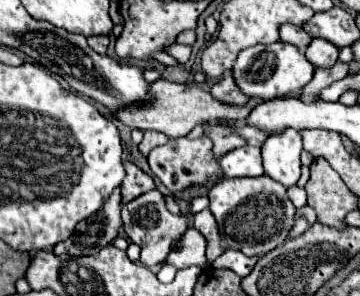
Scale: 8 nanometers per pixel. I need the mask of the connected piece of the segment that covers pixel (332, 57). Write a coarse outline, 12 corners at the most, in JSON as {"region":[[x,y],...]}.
{"region":[[314,39],[306,49],[308,61],[322,69],[338,61],[338,47]]}

